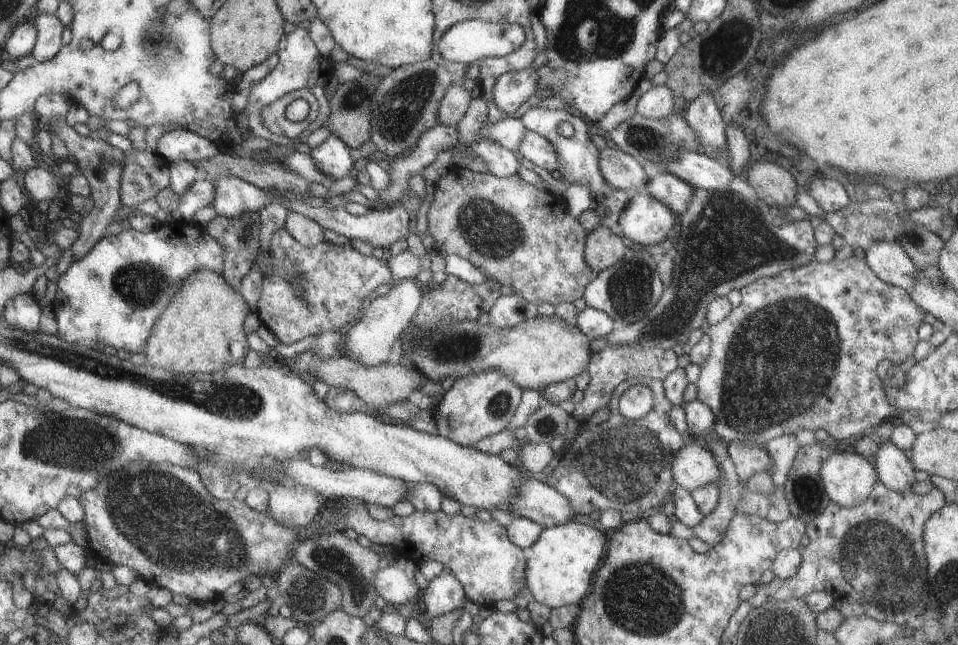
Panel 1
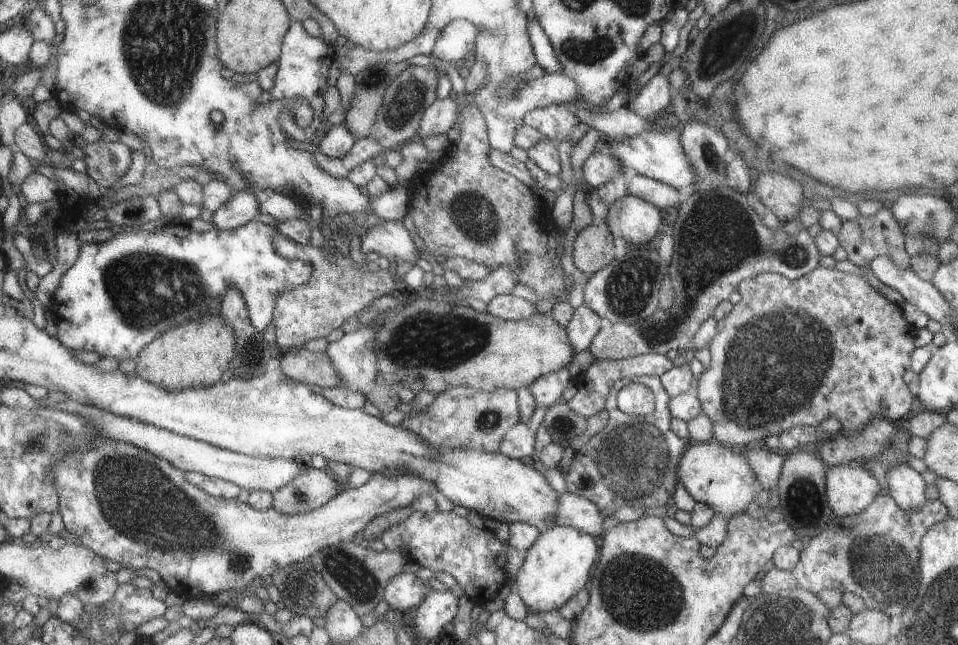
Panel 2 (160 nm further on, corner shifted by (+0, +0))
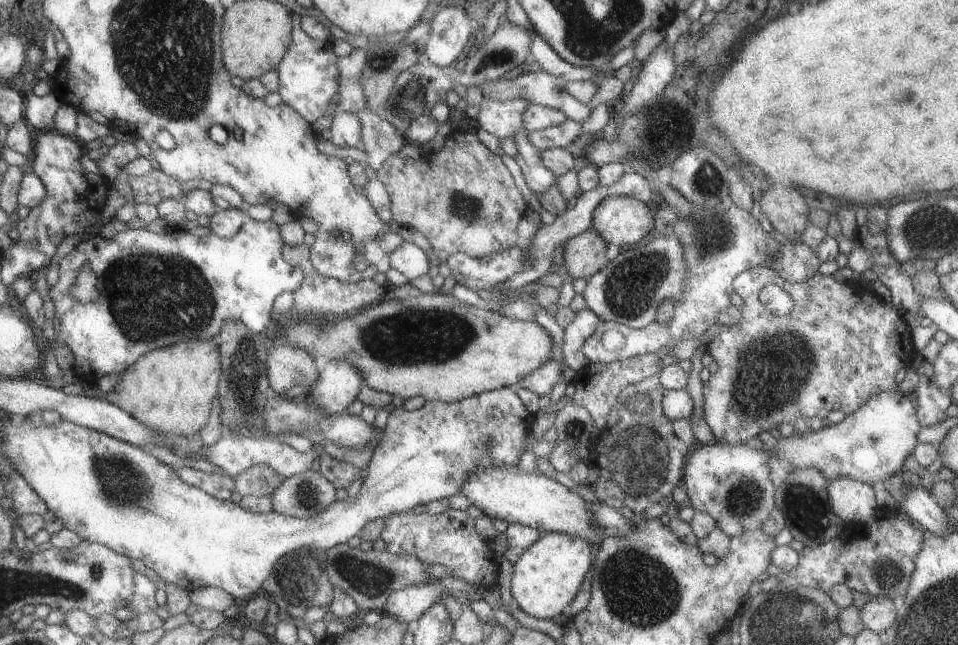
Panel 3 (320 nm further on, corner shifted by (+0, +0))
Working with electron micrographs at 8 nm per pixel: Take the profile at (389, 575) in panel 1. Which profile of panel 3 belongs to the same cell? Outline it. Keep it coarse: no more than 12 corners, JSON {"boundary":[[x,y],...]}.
{"boundary":[[455,577],[393,592],[384,613],[407,623],[418,621],[441,593],[472,596],[478,586]]}

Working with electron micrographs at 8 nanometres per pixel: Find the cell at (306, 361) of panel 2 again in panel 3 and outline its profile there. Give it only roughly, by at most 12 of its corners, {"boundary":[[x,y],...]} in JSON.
{"boundary":[[451,295],[288,322],[271,391],[355,364],[403,400],[459,402],[552,358],[547,330]]}

